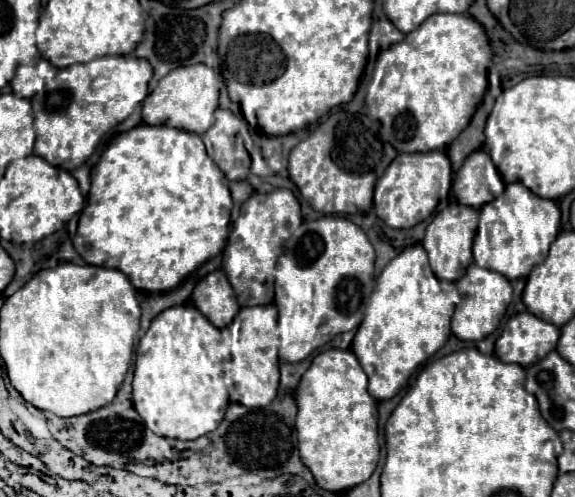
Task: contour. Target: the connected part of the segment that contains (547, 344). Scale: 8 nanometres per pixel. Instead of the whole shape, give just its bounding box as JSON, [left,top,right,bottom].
[495,311,557,367]

